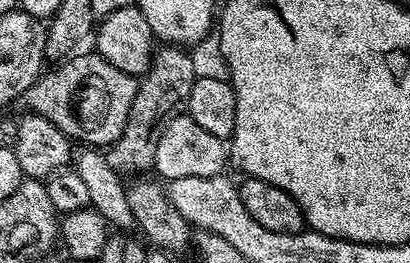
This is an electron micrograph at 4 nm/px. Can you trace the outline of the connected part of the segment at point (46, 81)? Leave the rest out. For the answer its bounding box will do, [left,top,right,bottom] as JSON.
[22,54,137,146]

